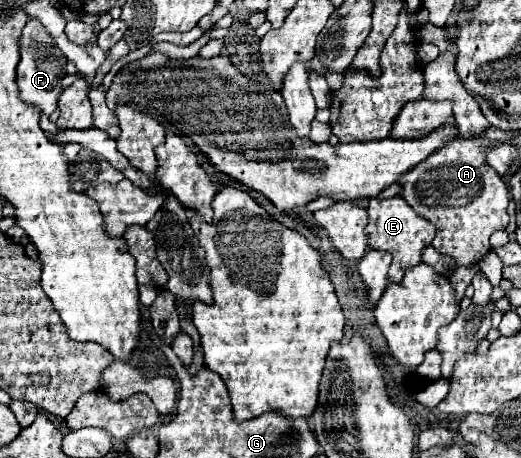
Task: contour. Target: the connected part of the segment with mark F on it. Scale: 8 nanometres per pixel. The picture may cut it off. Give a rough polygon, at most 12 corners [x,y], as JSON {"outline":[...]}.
{"outline":[[31,19],[21,35],[21,99],[51,115],[67,57]]}

